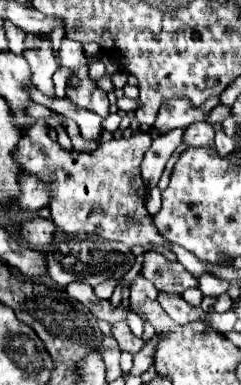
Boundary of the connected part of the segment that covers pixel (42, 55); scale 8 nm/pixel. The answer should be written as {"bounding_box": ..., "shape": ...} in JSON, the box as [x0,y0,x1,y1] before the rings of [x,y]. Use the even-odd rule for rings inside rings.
{"bounding_box":[23,42,57,98],"shape":[[[43,42],[41,48],[37,50],[25,50],[23,52],[25,60],[31,66],[31,76],[33,76],[33,84],[49,98],[55,98],[55,90],[53,90],[53,74],[57,70],[57,62],[53,56],[53,46],[51,42]]]}

